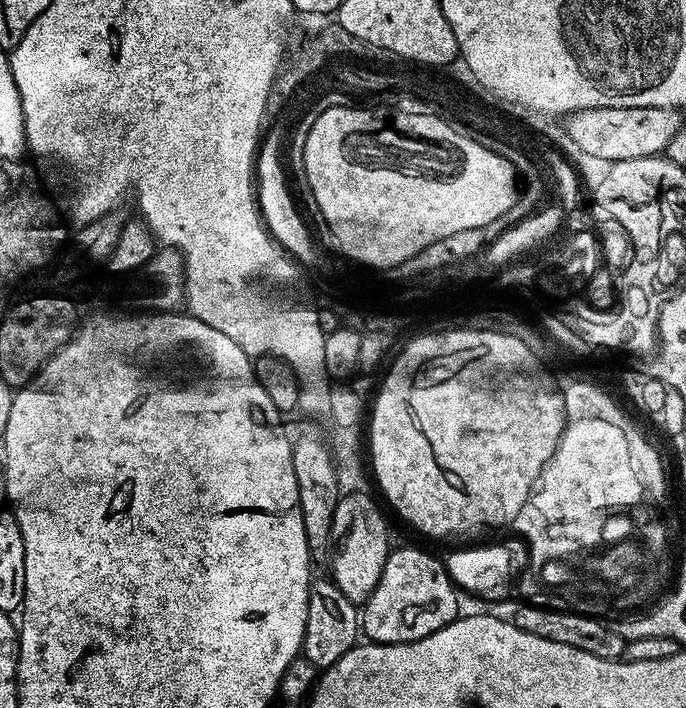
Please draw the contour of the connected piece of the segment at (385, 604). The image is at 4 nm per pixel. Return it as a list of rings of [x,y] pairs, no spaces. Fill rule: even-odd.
[[[393,547],[386,558],[386,566],[382,566],[382,576],[378,578],[378,584],[362,605],[363,635],[373,644],[405,644],[426,638],[434,634],[434,630],[442,630],[442,626],[457,619],[461,609],[459,610],[460,600],[456,594],[458,595],[457,589],[440,556],[431,556],[420,548]]]

